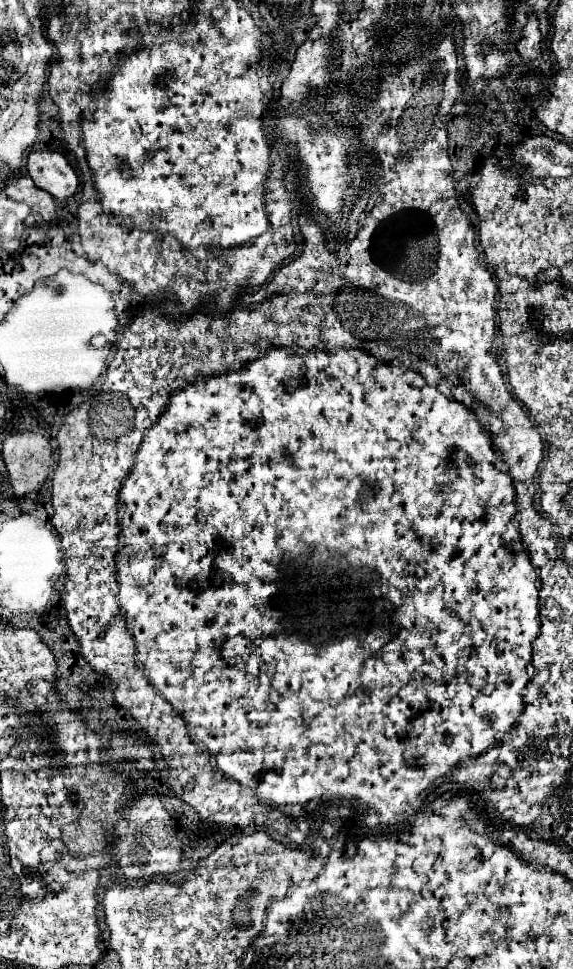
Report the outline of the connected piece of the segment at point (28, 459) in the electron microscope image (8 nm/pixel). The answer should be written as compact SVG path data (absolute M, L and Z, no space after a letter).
M13 433L3 439L1 453L9 471L13 493L17 497L37 491L53 467L51 443L41 433Z

